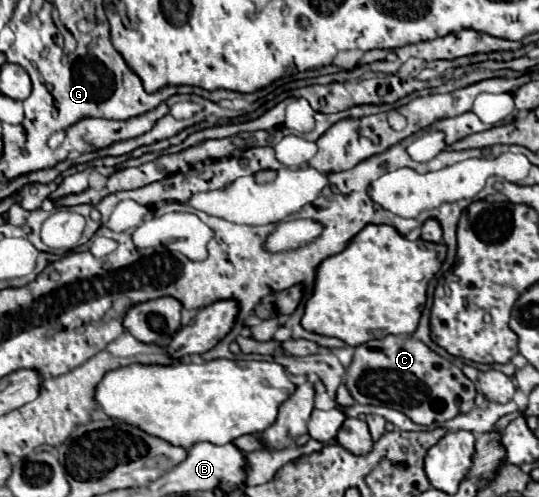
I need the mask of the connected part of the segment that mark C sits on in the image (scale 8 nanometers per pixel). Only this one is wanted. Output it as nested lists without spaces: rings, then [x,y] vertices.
[[[386,336],[360,344],[348,368],[346,386],[356,402],[394,408],[422,426],[444,424],[476,406],[476,386],[464,376],[462,368],[410,336]]]

